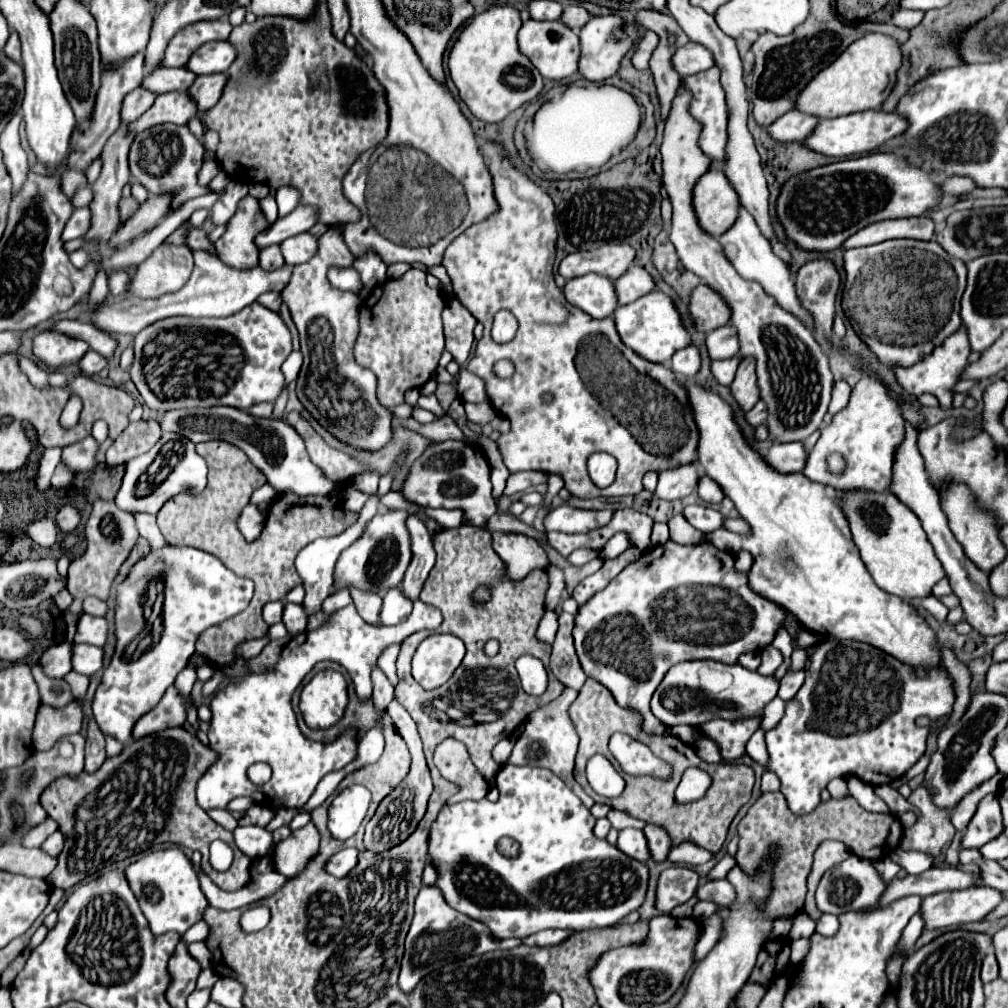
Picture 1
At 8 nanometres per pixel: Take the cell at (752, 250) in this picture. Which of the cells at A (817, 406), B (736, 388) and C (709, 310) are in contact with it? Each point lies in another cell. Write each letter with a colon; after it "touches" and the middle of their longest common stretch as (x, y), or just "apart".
A: touches (762, 286)
B: apart
C: apart

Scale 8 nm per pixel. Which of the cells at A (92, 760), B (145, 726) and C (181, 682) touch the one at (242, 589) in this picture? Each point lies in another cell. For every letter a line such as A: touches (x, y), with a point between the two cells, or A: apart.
A: touches (98, 725)
B: touches (148, 711)
C: touches (181, 670)

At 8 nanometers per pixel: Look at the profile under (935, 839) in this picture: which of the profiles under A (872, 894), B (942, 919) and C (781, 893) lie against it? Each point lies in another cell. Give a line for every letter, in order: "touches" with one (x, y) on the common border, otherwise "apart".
A: apart
B: apart
C: touches (900, 837)

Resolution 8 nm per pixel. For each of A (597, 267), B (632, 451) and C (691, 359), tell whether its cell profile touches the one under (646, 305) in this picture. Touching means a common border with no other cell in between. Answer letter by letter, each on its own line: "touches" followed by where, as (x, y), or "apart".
A: apart
B: touches (631, 348)
C: touches (677, 351)

